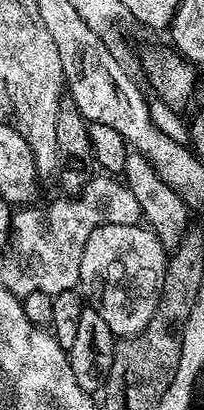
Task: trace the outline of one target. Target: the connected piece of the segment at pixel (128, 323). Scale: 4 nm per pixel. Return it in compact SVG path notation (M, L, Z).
M140 224L133 225L101 225L85 241L85 253L81 253L80 284L85 288L86 294L91 294L90 302L95 310L101 313L105 325L117 337L136 335L149 325L149 317L153 317L155 304L159 302L159 294L163 288L163 278L167 272L169 251L162 247L161 241L155 232Z

